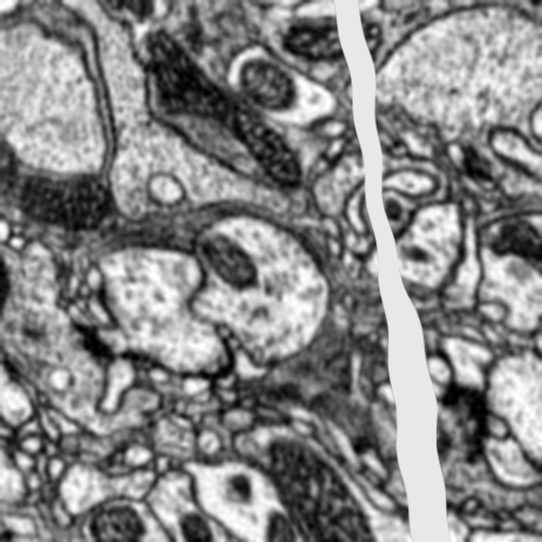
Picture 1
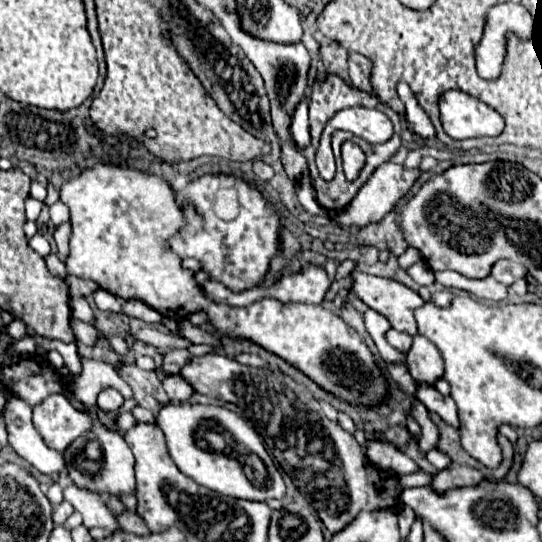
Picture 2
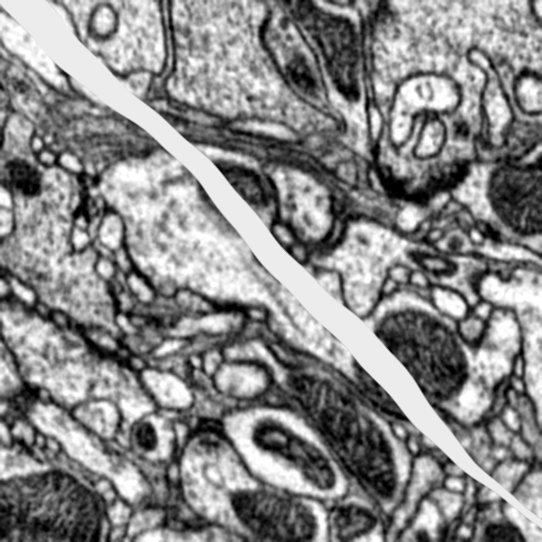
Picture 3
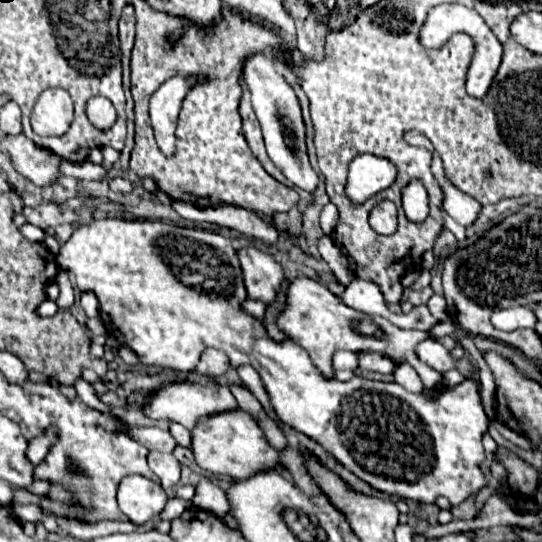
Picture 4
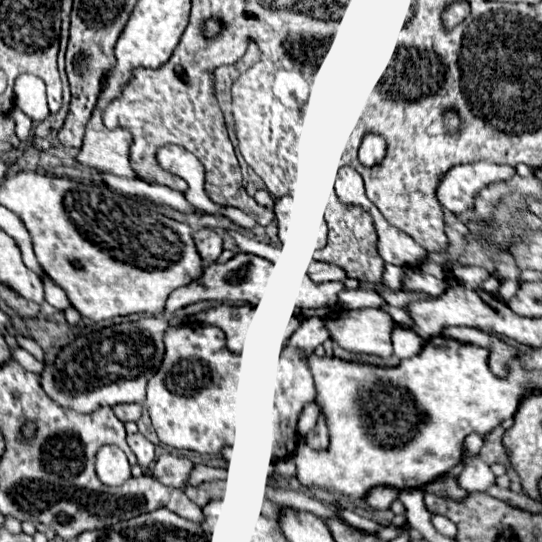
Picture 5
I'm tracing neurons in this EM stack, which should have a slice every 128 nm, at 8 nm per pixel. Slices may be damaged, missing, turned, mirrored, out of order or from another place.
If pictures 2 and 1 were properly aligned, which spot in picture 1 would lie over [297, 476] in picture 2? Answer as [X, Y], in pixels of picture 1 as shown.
[321, 541]

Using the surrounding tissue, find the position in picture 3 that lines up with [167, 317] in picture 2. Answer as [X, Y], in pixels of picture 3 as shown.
[220, 310]

